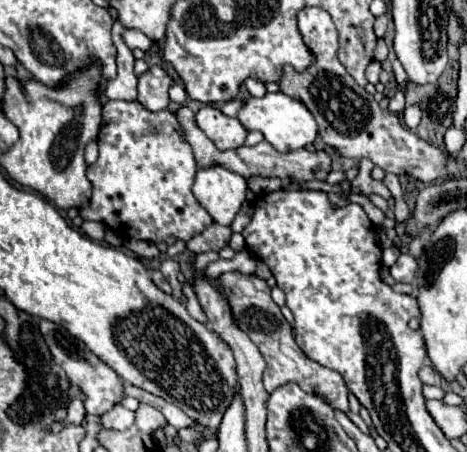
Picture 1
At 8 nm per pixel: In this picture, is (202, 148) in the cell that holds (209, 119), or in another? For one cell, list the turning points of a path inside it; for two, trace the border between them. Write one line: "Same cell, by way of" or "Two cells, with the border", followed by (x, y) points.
Two cells, with the border (196, 115), (196, 125), (211, 140), (213, 140), (215, 146), (219, 148), (219, 150), (234, 150), (235, 148), (239, 148), (239, 146), (244, 145)

